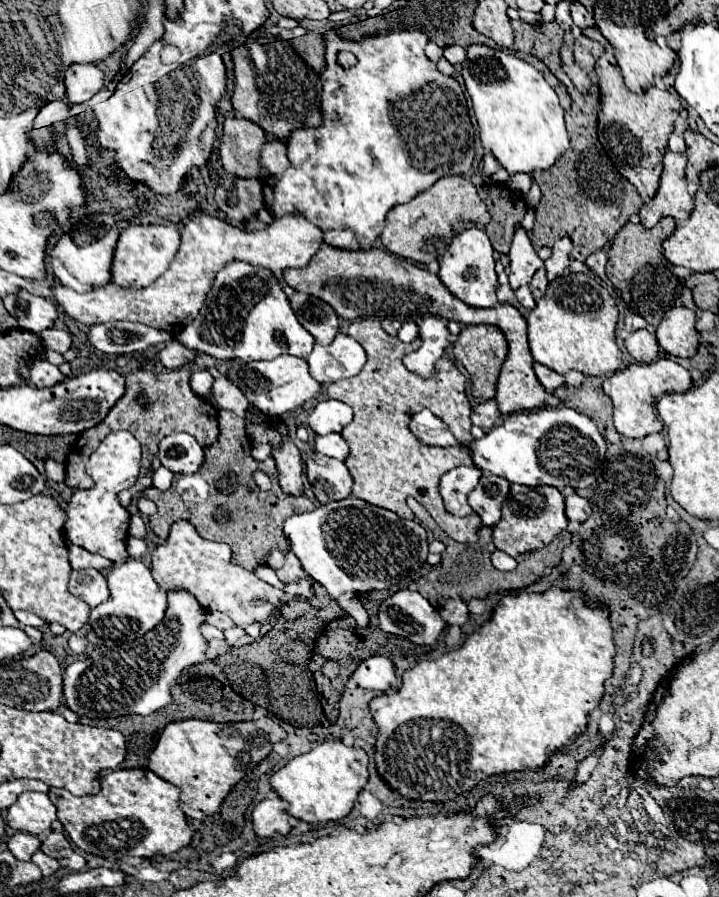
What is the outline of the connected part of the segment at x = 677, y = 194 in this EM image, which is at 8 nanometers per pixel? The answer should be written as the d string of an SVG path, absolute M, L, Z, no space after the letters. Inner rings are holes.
M665 151L663 157L665 169L661 175L659 189L655 197L645 203L639 211L641 225L655 227L659 219L673 217L675 221L687 221L693 211L693 199L687 193L687 179L685 179L685 163L687 159L679 153Z

